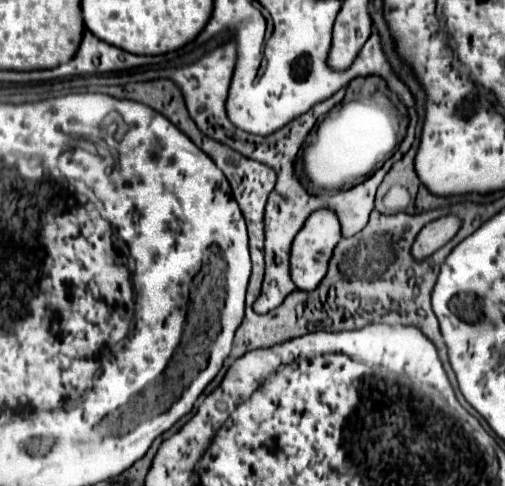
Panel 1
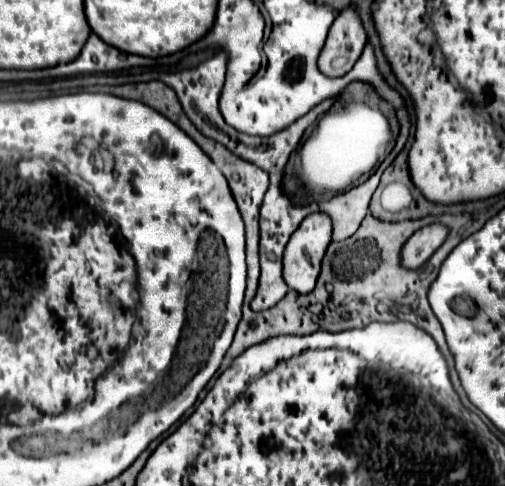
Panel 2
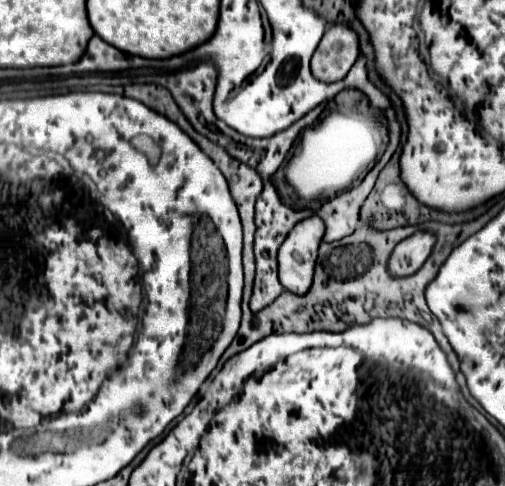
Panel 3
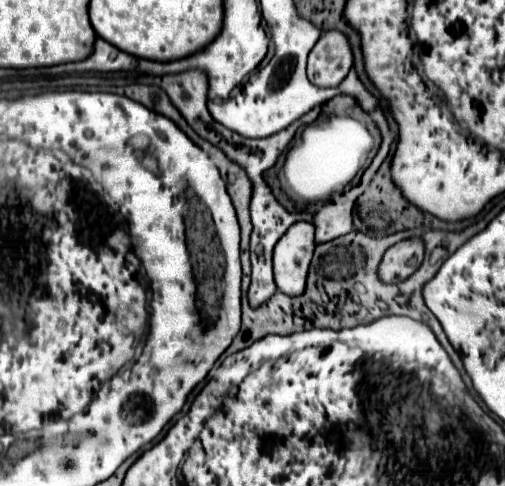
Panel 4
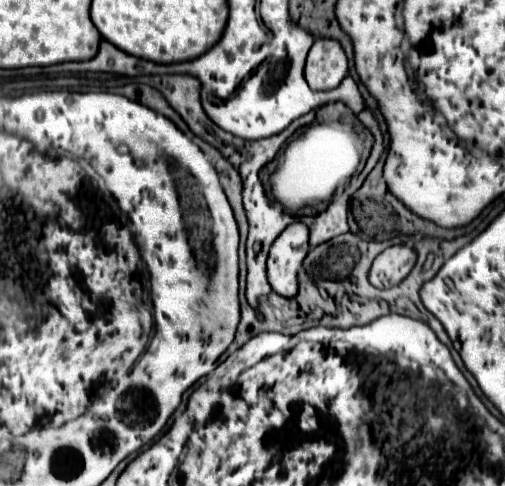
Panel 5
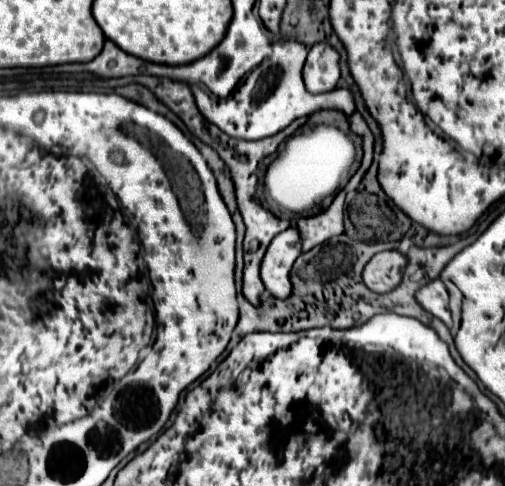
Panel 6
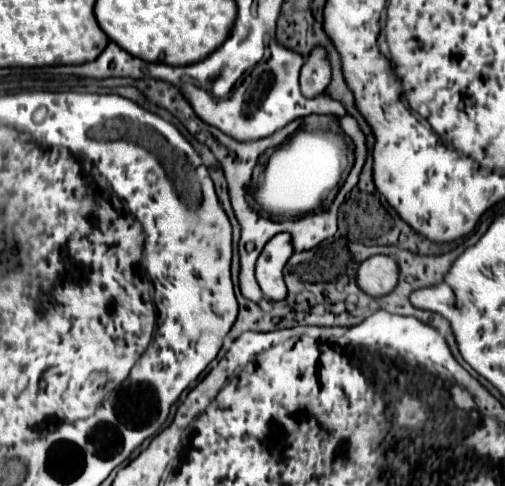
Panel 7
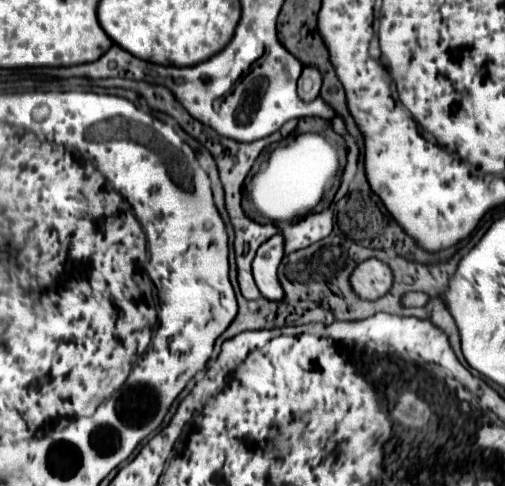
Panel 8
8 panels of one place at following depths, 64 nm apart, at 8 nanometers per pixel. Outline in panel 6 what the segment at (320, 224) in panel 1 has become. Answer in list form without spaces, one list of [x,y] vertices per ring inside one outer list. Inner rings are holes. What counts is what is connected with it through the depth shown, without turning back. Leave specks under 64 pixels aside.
[[[296,228],[280,232],[268,246],[268,252],[264,254],[264,260],[260,264],[260,276],[264,288],[274,298],[284,300],[292,294],[290,268],[298,256],[300,256],[300,234]]]

